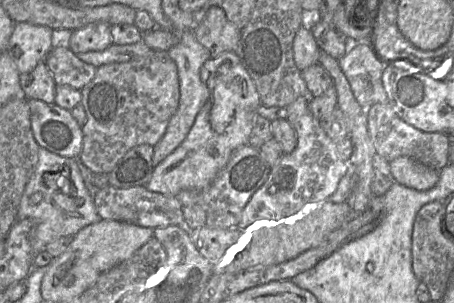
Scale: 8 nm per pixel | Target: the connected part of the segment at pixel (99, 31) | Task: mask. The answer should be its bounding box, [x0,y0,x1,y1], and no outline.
[69,22,112,54]

